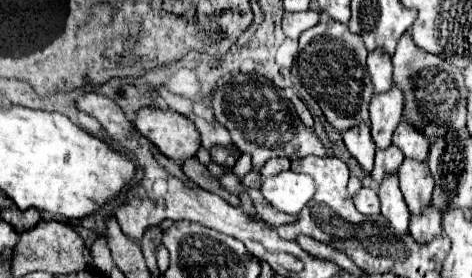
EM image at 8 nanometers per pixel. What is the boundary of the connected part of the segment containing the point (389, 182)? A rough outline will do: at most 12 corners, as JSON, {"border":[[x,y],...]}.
{"border":[[384,177],[378,187],[382,215],[402,235],[408,233],[410,211],[398,177]]}

